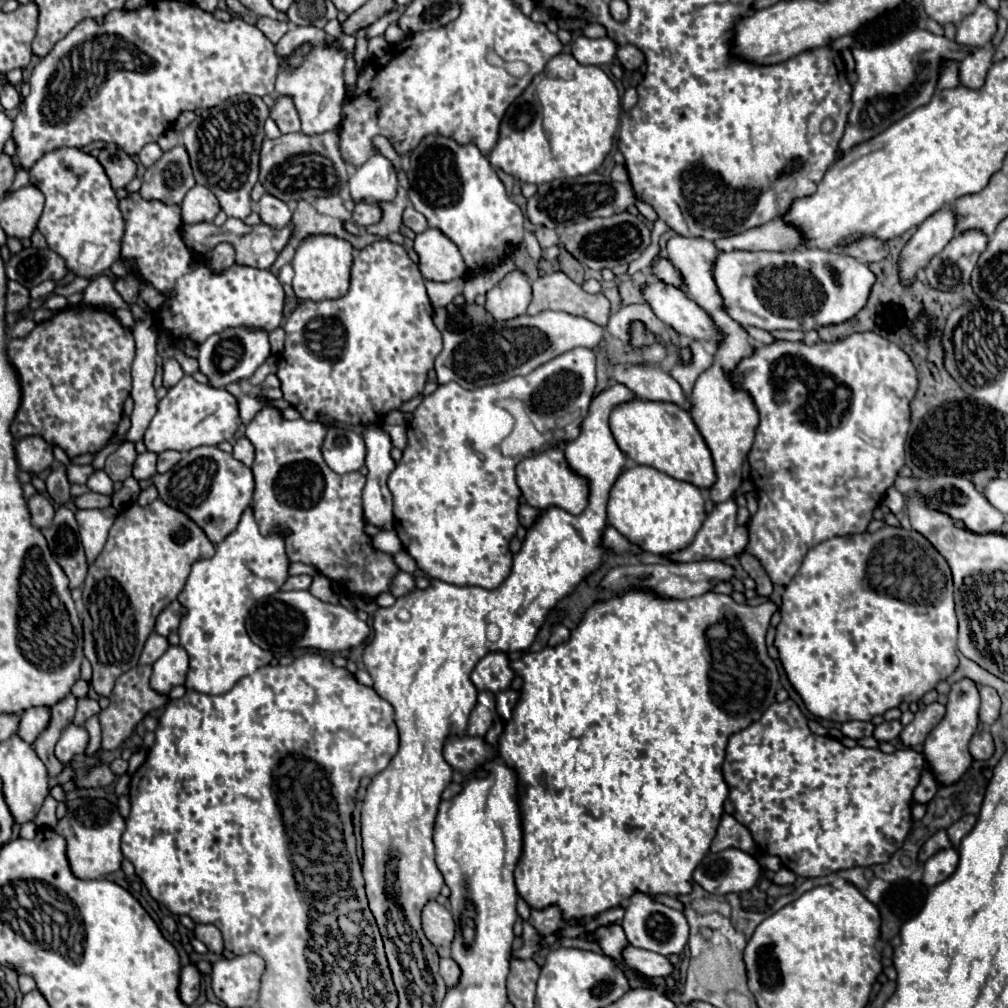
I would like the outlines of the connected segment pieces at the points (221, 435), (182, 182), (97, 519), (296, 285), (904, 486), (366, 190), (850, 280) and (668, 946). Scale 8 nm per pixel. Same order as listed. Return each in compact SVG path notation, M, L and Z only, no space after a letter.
M184 376L158 402L158 412L144 434L144 444L156 454L164 450L188 452L198 446L216 446L234 436L238 422L238 402L226 388L212 388L196 382L192 376Z
M182 144L170 148L142 176L140 196L164 204L182 204L184 194L194 186L188 152Z
M112 506L104 510L78 510L76 520L80 524L80 538L86 550L86 560L92 564L106 544L108 530L116 520L116 510Z
M312 234L302 240L292 258L294 280L292 288L300 300L334 300L348 292L350 266L352 266L352 244L332 234Z
M934 476L928 480L916 480L916 478L896 478L894 486L908 496L910 492L918 490L922 492L922 496L926 498L930 508L942 510L946 514L950 514L954 520L962 520L966 524L968 530L976 532L976 534L986 534L986 532L1000 532L1002 524L1006 522L1004 514L996 508L992 508L992 504L988 504L988 500L984 500L984 494L978 492L974 488L974 484L962 476Z
M372 154L350 176L350 194L356 202L388 202L396 196L396 168L382 154Z
M800 248L790 252L720 252L716 260L716 284L724 296L728 314L744 324L762 330L818 330L830 324L842 324L854 318L868 302L876 282L874 272L856 258L820 248Z
M634 892L626 902L626 912L622 918L622 928L626 932L626 938L632 946L652 950L664 956L680 954L688 942L688 922L686 916L674 908L668 908L660 902L656 902L650 894Z

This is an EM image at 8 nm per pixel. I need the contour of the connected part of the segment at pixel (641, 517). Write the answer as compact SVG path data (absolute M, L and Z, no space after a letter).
M650 466L628 468L610 492L608 522L634 546L652 554L672 554L686 548L700 530L704 516L704 498L696 486L678 482Z

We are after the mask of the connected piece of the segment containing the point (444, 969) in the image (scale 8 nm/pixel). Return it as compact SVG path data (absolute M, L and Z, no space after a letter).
M440 958L440 974L448 986L456 984L460 978L460 968L456 968L456 962L452 958Z

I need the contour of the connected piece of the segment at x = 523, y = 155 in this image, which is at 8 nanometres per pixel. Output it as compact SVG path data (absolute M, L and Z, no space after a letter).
M556 54L554 58L548 60L546 68L542 74L534 76L532 84L514 100L514 104L506 110L506 116L502 118L502 124L500 124L500 134L498 134L498 142L496 146L492 148L490 152L490 164L494 168L502 168L506 174L512 174L512 176L518 176L518 180L522 182L528 182L528 184L546 184L546 182L552 182L556 178L576 178L576 176L582 176L582 174L590 174L594 170L598 170L606 158L606 154L610 152L612 148L612 138L616 134L616 128L618 128L618 118L620 118L620 96L618 96L618 90L614 86L614 82L598 68L598 66L582 66L576 62L576 58L572 54Z

